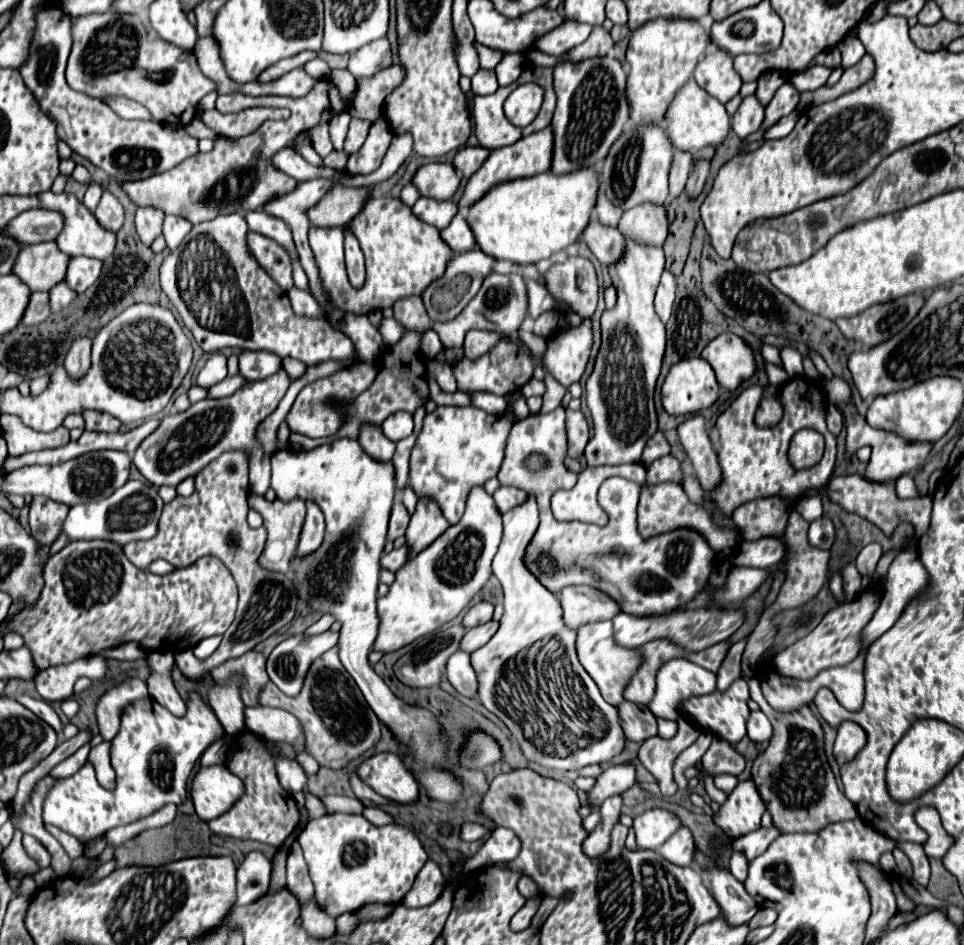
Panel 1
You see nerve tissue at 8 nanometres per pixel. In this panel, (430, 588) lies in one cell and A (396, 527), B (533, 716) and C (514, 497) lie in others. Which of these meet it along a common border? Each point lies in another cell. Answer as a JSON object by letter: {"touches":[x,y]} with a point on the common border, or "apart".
{"A":"apart","B":{"touches":[498,545]},"C":{"touches":[496,505]}}

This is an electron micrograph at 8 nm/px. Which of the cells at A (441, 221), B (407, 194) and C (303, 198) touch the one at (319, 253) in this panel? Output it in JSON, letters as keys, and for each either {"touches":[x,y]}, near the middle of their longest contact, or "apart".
{"A":{"touches":[424,222]},"B":{"touches":[404,203]},"C":{"touches":[312,253]}}

